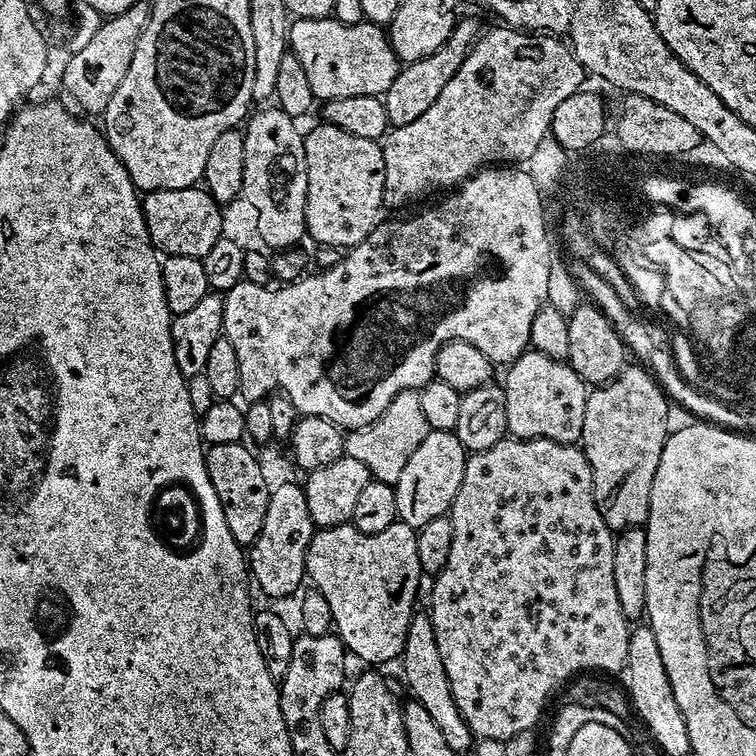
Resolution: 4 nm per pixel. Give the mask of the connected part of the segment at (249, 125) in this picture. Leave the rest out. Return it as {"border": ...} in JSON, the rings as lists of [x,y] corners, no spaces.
{"border":[[[260,106],[247,117],[242,128],[246,146],[246,159],[242,162],[242,196],[255,207],[259,215],[259,233],[272,250],[297,247],[308,230],[305,133],[299,132],[296,124],[297,121],[278,106]]]}

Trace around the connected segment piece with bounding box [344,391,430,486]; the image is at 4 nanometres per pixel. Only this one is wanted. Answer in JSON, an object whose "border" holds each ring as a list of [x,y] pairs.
{"border":[[[419,391],[403,392],[394,398],[394,402],[390,402],[390,406],[386,406],[384,413],[373,424],[353,428],[344,436],[344,455],[358,458],[358,462],[366,462],[366,470],[370,470],[372,479],[395,486],[410,454],[418,450],[418,445],[429,430],[426,418],[422,415]]]}

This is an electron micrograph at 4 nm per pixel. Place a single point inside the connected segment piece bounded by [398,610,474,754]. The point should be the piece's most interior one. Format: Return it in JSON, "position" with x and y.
{"position":[424,675]}

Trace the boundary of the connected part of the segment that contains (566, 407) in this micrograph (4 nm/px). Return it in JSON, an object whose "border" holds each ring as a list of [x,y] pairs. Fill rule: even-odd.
{"border":[[[529,350],[520,355],[507,369],[502,379],[506,398],[506,426],[508,436],[518,440],[546,438],[559,444],[576,444],[582,434],[582,418],[586,418],[586,398],[590,388],[564,360],[555,360],[546,354]]]}

